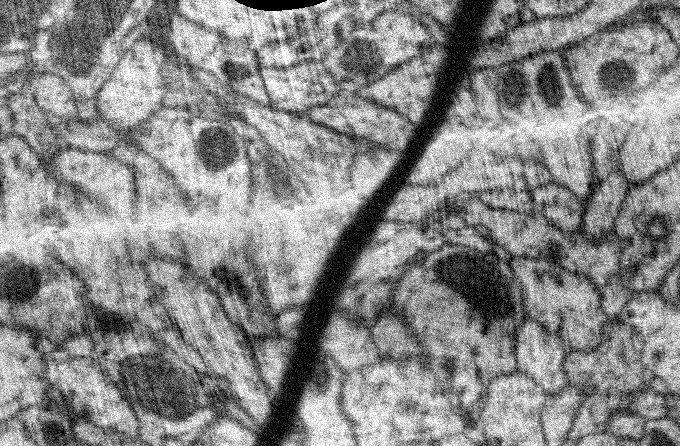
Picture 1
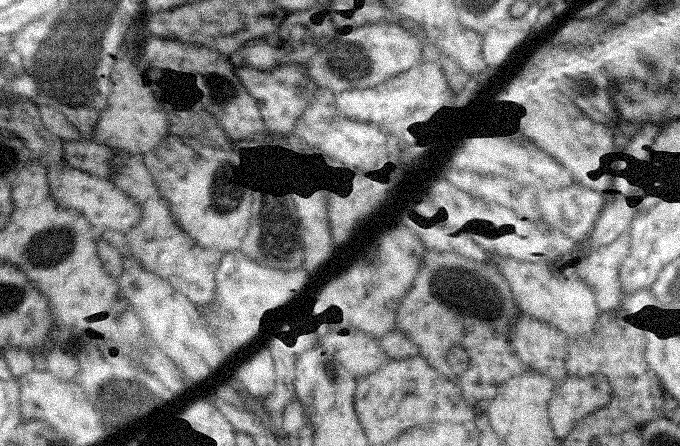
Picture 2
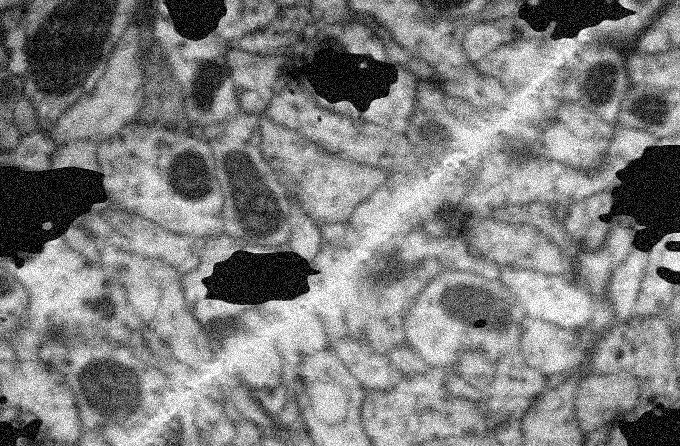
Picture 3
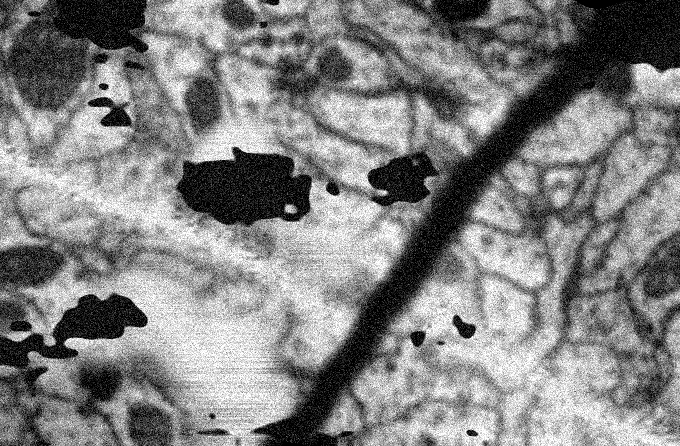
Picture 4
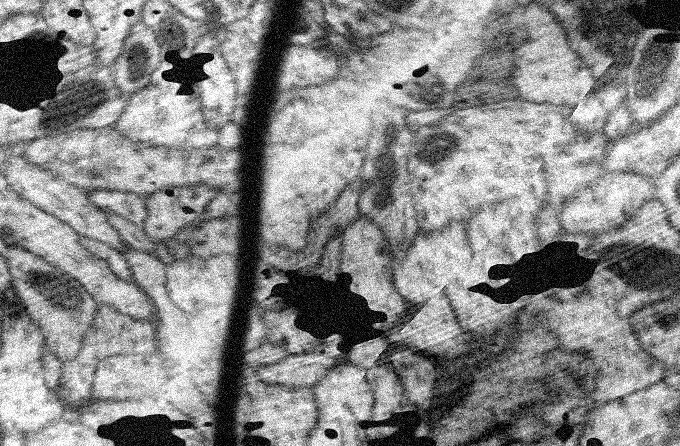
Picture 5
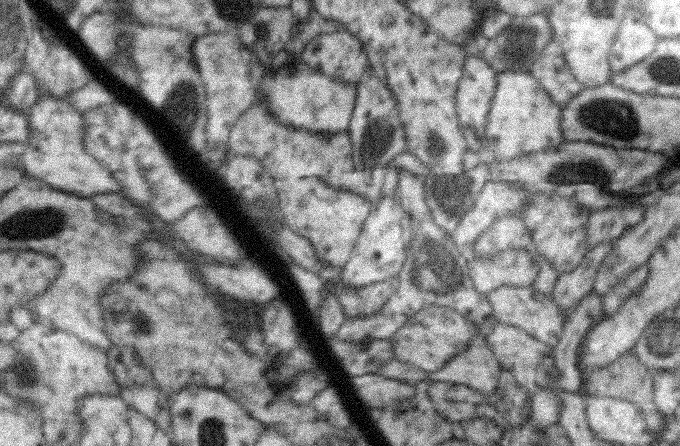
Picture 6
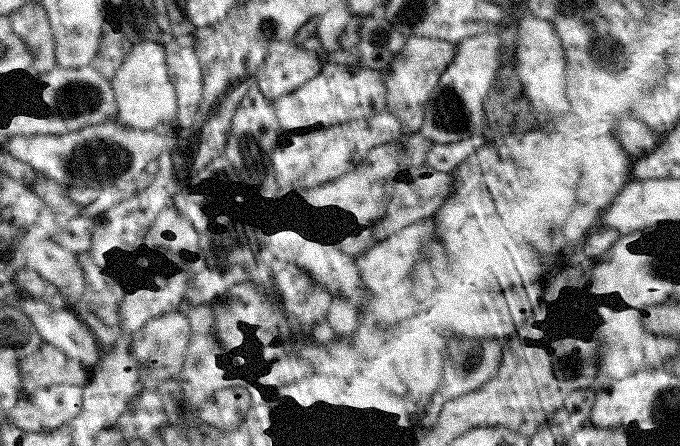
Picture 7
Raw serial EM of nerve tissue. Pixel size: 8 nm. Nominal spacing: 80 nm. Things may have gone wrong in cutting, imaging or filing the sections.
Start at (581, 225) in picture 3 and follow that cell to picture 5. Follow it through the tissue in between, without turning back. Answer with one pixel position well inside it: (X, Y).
(126, 206)

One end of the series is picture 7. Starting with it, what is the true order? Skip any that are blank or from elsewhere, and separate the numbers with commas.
7, 6, 5, 4, 3, 2, 1

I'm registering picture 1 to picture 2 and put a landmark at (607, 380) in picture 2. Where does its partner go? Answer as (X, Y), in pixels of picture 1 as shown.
(603, 381)

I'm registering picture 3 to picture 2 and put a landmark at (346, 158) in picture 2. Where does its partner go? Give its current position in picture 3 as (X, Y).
(329, 143)

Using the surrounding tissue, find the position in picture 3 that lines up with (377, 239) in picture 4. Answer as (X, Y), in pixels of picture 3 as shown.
(368, 210)

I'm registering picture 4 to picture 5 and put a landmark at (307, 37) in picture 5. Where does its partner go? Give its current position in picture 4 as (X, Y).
(328, 80)

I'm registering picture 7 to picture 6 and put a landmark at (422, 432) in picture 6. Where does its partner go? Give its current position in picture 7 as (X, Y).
(260, 441)

